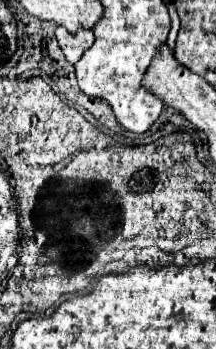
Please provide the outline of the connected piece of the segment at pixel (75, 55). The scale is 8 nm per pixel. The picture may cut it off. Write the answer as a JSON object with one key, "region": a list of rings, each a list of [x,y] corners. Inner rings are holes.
{"region":[[[58,26],[56,28],[56,40],[66,56],[66,60],[70,64],[76,64],[80,60],[80,56],[90,48],[90,44],[94,42],[94,34],[92,30],[78,30],[78,34],[70,34],[66,28]]]}

